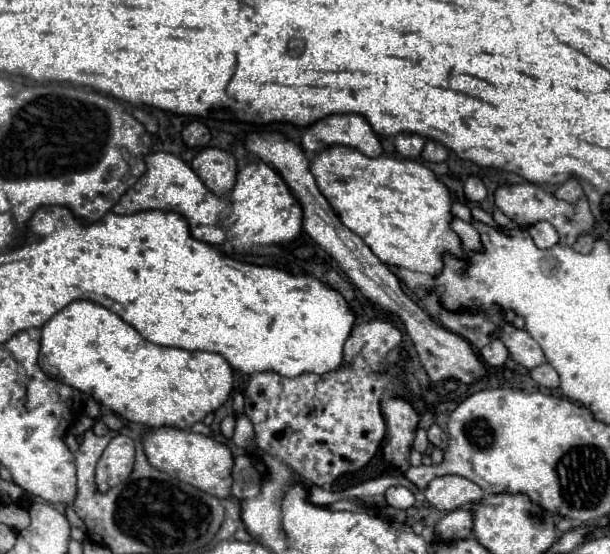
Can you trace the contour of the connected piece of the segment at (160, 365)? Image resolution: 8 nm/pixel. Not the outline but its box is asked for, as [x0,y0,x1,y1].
[39,301,233,429]

